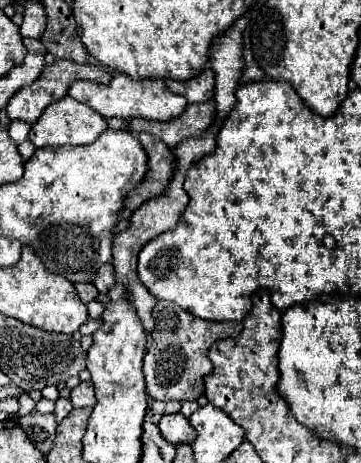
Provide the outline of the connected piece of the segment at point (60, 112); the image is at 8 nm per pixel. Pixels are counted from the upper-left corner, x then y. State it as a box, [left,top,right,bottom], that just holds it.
[30,96,108,148]

